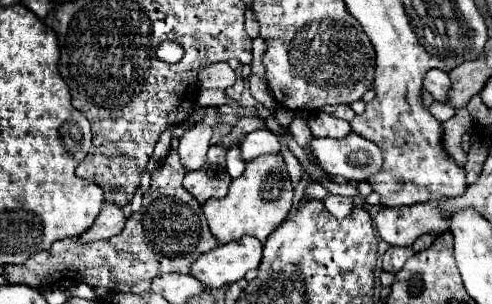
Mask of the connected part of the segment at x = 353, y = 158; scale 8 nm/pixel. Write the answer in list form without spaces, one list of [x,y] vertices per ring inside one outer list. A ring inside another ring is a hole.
[[[355,132],[341,140],[315,138],[311,142],[311,152],[331,176],[351,176],[361,180],[377,174],[383,166],[381,148]]]

